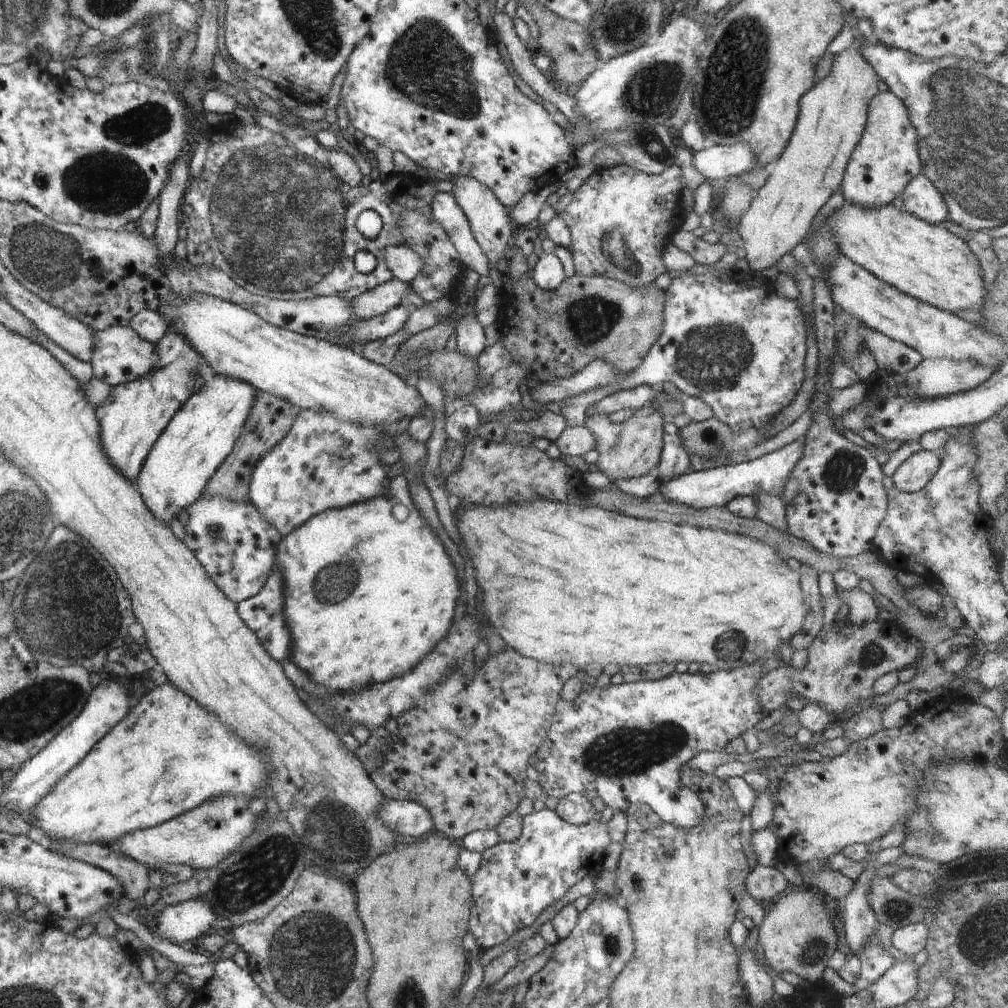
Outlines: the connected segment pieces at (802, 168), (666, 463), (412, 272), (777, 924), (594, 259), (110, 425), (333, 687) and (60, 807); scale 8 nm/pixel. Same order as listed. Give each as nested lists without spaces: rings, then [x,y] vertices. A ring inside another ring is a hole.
[[[857,44],[852,45],[849,49],[846,49],[842,53],[835,56],[833,68],[830,75],[823,80],[816,82],[815,86],[799,101],[798,119],[790,141],[787,143],[785,150],[772,164],[771,174],[768,176],[766,183],[754,194],[751,200],[751,206],[748,211],[738,220],[738,222],[732,228],[738,232],[738,234],[744,240],[744,248],[746,249],[746,259],[750,265],[752,271],[764,271],[773,265],[778,265],[780,260],[788,254],[791,254],[792,250],[803,242],[811,232],[812,221],[818,214],[819,210],[824,206],[827,201],[832,197],[835,191],[841,188],[843,177],[845,174],[846,166],[851,160],[851,155],[854,153],[858,142],[860,142],[862,134],[867,122],[868,106],[870,100],[879,93],[877,88],[877,82],[880,79],[874,73],[874,70],[870,67],[870,64],[866,63],[866,60],[859,54],[859,48]]]
[[[667,419],[663,427],[661,460],[656,467],[656,473],[661,483],[688,473],[691,465],[688,454],[680,437],[680,428],[677,428],[671,419]]]
[[[407,244],[386,248],[383,254],[393,277],[406,283],[412,283],[426,267],[422,256]]]
[[[792,890],[781,896],[764,916],[759,932],[759,943],[771,973],[780,976],[788,971],[810,984],[823,979],[828,960],[837,952],[838,942],[822,895],[814,890]]]
[[[622,163],[612,168],[597,169],[586,179],[573,193],[574,198],[566,210],[558,215],[571,233],[570,253],[576,275],[601,275],[630,287],[644,287],[668,272],[661,255],[672,234],[678,231],[679,219],[688,213],[680,202],[682,176],[682,170],[675,164],[661,174],[648,175],[638,170],[634,174],[634,168]]]
[[[171,325],[156,346],[158,362],[148,376],[111,388],[111,396],[102,406],[102,449],[113,466],[125,478],[137,481],[142,464],[148,460],[156,440],[162,435],[174,414],[182,409],[194,392],[195,382],[209,364],[189,339]]]
[[[404,475],[396,476],[390,480],[386,490],[378,497],[370,501],[363,501],[342,509],[324,510],[321,514],[311,517],[298,529],[292,530],[278,544],[278,552],[275,557],[275,565],[282,572],[284,584],[284,601],[287,628],[291,637],[292,662],[310,676],[310,679],[322,686],[329,693],[350,693],[364,689],[372,683],[385,682],[416,667],[433,649],[441,642],[453,626],[456,614],[456,602],[461,596],[461,584],[458,572],[444,548],[440,538],[434,534],[430,524],[421,516],[413,502],[410,490],[410,482]],[[396,504],[402,504],[408,508],[410,515],[400,522],[393,518],[391,508]]]
[[[172,683],[156,686],[154,690],[144,694],[137,703],[133,704],[128,716],[108,736],[103,737],[96,748],[62,781],[59,781],[54,790],[41,803],[30,811],[33,814],[32,826],[42,829],[46,834],[46,838],[50,838],[50,840],[56,840],[56,838],[62,840],[69,839],[70,841],[87,844],[117,845],[120,838],[127,833],[159,826],[213,799],[221,797],[247,797],[253,800],[256,798],[259,788],[263,784],[268,785],[267,779],[271,770],[267,765],[267,760],[259,753],[259,750],[243,742],[229,727],[226,727],[220,721],[220,718],[213,711],[207,710],[198,702],[195,702],[184,691],[175,688]]]

